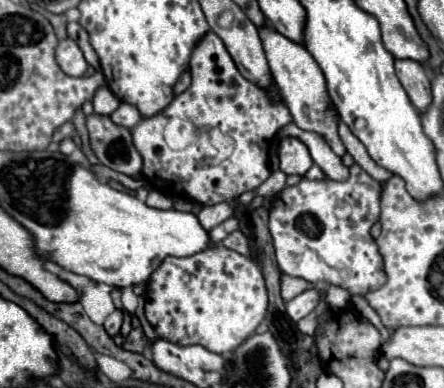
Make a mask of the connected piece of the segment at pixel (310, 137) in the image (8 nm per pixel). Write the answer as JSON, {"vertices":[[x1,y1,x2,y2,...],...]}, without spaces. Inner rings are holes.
{"vertices":[[292,122,292,124,288,124,284,130,280,130,278,136,280,136,280,138,282,138,282,136,296,136,296,138,300,138,300,140,308,146,314,164,318,164,318,166,326,172,328,178,340,180,340,182,348,178,348,168,346,168,346,166,342,164,342,160,332,152,332,148,326,144,326,140,324,140,320,134,316,134,316,132,304,132,304,130,300,130,300,128]]}

